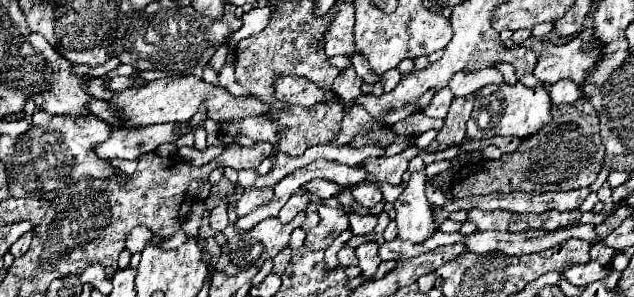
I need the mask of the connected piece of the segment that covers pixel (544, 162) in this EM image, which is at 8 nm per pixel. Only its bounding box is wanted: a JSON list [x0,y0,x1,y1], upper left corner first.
[451,98,605,198]

